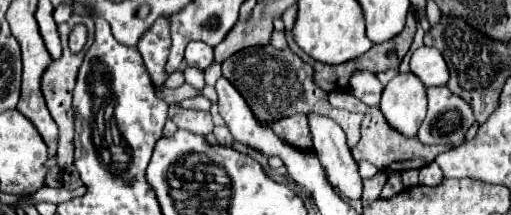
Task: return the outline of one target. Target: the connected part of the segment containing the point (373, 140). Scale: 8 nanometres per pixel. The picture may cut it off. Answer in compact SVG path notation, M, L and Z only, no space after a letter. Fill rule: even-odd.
M346 91L330 93L328 99L330 99L332 107L364 115L362 129L360 129L362 137L360 137L358 145L352 149L352 157L356 161L368 161L368 163L376 165L380 171L406 171L406 169L416 169L416 167L424 167L424 165L432 163L438 153L448 149L448 145L446 147L444 145L424 145L424 143L420 143L418 137L404 137L398 131L392 131L392 127L388 127L382 111L378 107L368 107Z

